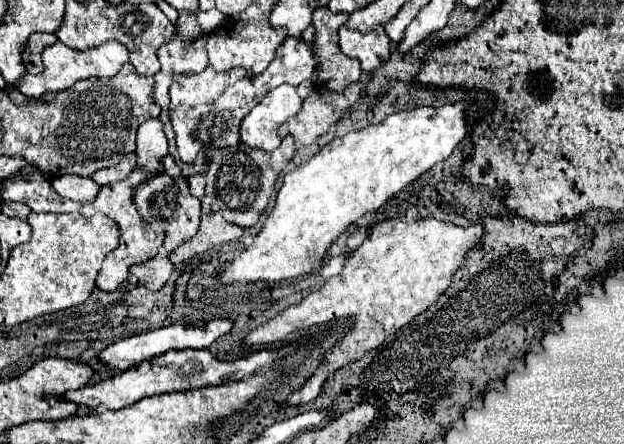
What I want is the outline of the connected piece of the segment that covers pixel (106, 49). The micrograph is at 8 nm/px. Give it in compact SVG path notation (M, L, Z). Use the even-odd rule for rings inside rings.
M55 42L51 46L47 46L47 50L43 50L41 54L41 60L43 60L43 74L25 74L23 76L23 82L19 82L19 92L27 94L27 96L41 96L43 92L47 90L67 90L69 86L73 86L75 82L79 80L85 80L85 78L113 78L121 66L129 60L127 58L127 48L121 46L121 42L105 42L103 46L95 48L95 50L87 50L87 52L79 52L79 50L71 50L69 46L65 46L63 42Z

